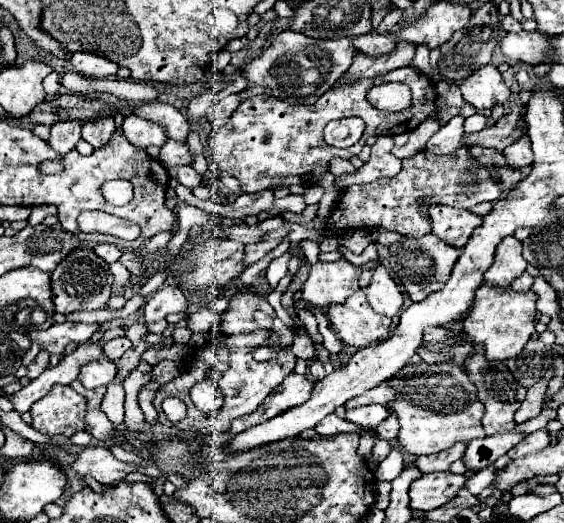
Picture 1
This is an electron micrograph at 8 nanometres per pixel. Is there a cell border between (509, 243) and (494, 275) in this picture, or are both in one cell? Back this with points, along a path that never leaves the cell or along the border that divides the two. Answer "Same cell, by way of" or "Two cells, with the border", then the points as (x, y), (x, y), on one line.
Same cell, by way of (505, 261)

